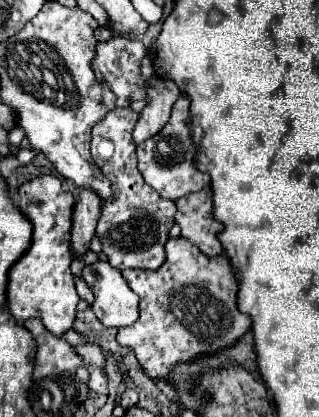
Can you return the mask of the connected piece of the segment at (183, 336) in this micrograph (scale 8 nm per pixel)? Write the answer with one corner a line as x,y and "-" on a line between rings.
169,238
165,252
167,252
167,260
155,272
123,270
123,278
141,298
141,304
139,304
141,314
133,326
119,328
117,342
121,346
129,346
135,352
135,358
143,368
145,376
149,376
151,380
159,378
169,382
169,374
177,364
193,362
201,356
209,356
237,344
239,338
243,338
245,332
251,330
251,318
239,312
237,308
237,290
239,290
237,280
235,280
231,262
223,254
215,258
207,258
205,254
199,252
199,248
195,248
189,240
183,240
183,238
179,240

